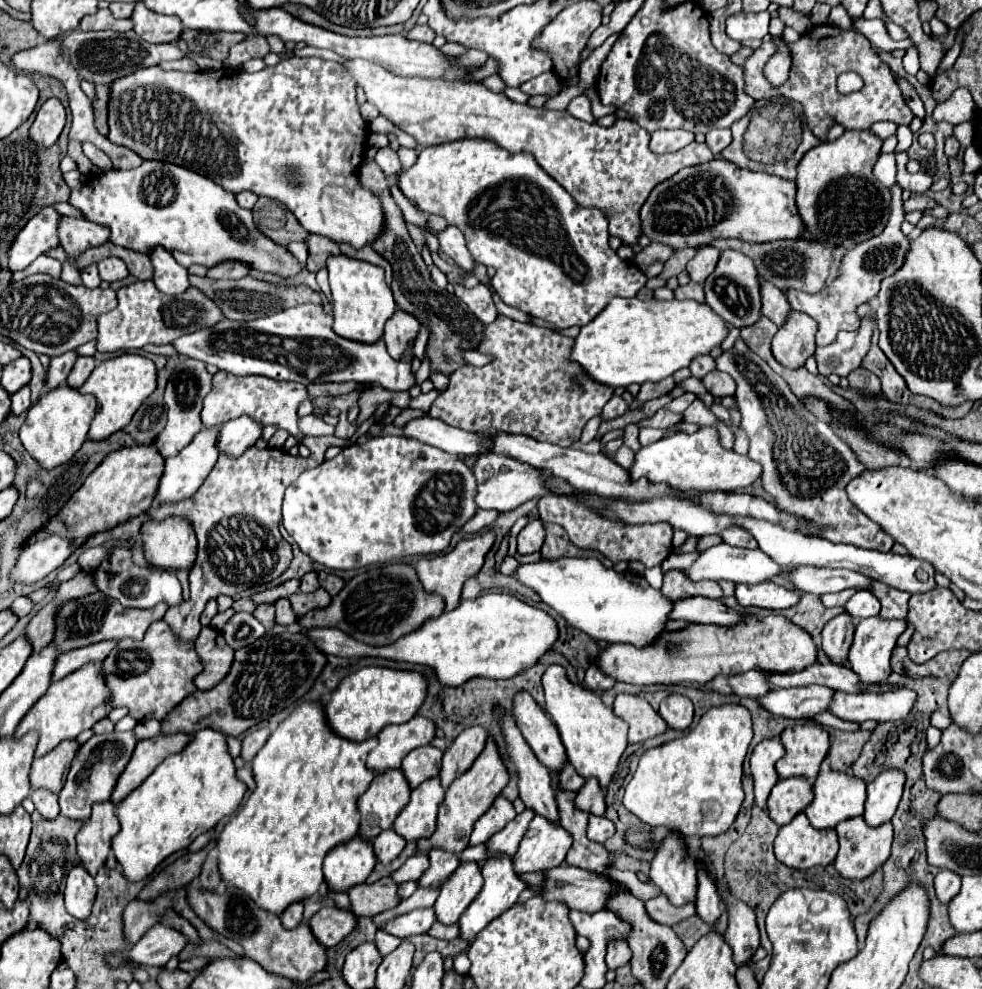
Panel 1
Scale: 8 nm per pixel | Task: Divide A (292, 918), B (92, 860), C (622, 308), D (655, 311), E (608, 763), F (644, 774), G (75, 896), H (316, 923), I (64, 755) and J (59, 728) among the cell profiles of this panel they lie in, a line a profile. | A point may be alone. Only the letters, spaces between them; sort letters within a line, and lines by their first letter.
A
B
C D
E
F
G
H
I
J

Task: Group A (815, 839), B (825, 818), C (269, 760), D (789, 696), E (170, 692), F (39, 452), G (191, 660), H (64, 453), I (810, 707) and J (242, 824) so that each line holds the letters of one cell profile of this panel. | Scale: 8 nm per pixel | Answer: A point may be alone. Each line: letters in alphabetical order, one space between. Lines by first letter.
A
B
C J
D I
E G
F H

